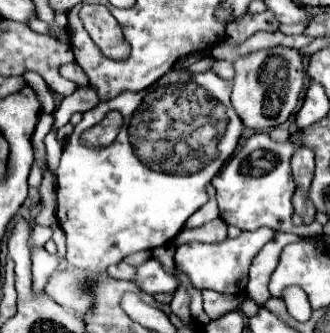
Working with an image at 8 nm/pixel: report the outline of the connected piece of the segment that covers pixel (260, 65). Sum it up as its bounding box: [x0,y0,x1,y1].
[232,48,304,132]

